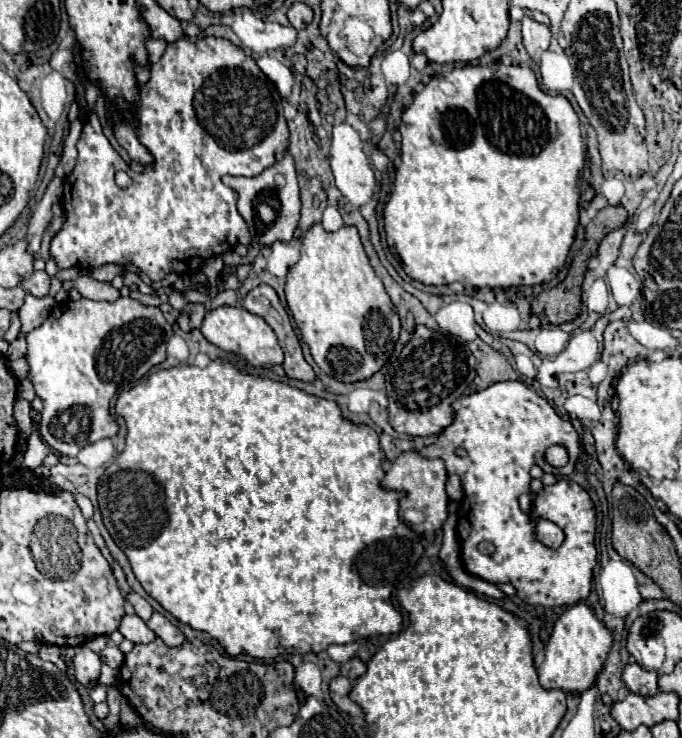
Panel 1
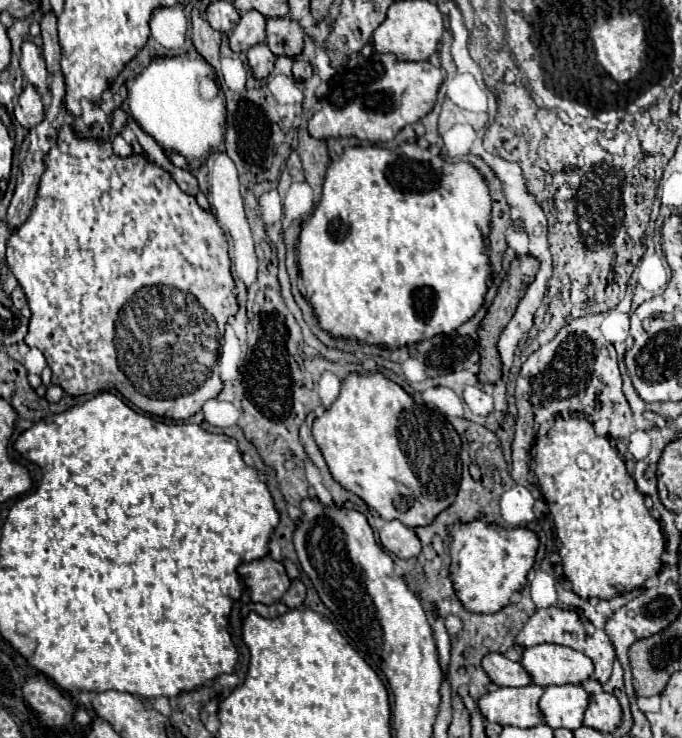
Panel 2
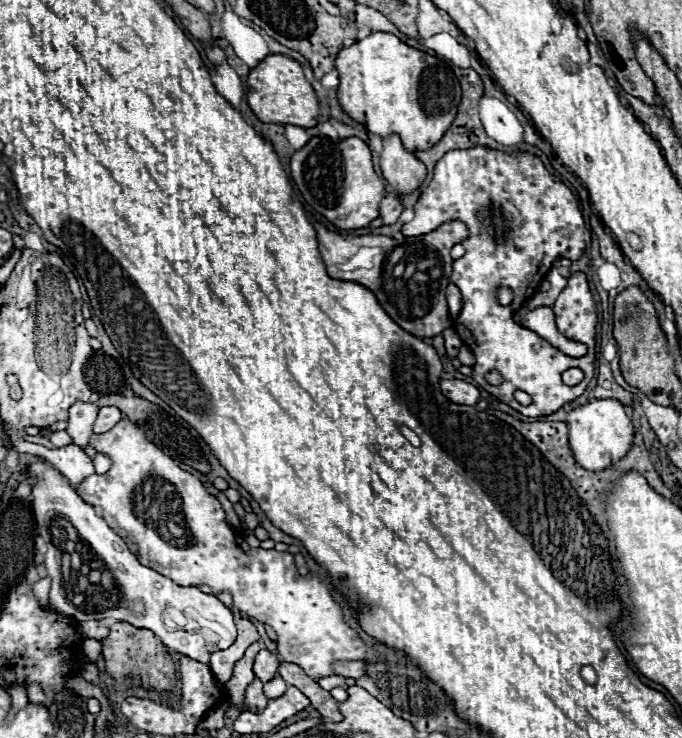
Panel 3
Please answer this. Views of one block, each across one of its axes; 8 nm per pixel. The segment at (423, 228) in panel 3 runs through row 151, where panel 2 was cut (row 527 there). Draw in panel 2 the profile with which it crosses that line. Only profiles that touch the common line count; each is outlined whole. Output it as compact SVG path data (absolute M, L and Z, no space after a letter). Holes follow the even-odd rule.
M482 520L474 524L456 524L450 528L452 534L452 566L450 576L456 588L456 596L470 612L492 614L510 602L510 596L524 588L526 574L534 566L538 550L538 538L528 528L504 530L488 526Z

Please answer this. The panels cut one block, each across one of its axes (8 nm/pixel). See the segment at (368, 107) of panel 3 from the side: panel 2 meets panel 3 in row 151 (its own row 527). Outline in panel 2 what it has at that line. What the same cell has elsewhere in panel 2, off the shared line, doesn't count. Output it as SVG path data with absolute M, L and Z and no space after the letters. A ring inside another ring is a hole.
M382 374L346 376L338 400L322 414L322 418L314 420L312 434L332 478L342 488L362 498L368 508L376 510L384 520L400 520L404 526L414 530L418 526L432 524L436 516L456 500L462 476L460 436L440 412L414 404L398 384Z

